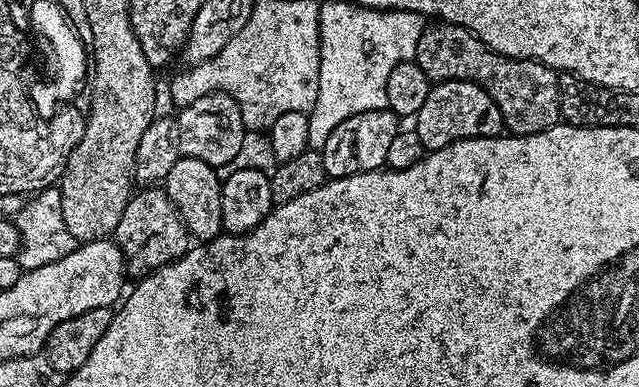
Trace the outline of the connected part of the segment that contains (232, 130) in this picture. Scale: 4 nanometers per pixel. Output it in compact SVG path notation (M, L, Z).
M210 93L197 99L197 103L182 106L178 113L179 118L173 121L173 136L180 154L216 167L230 166L237 151L241 151L241 139L245 132L238 103L227 93Z

